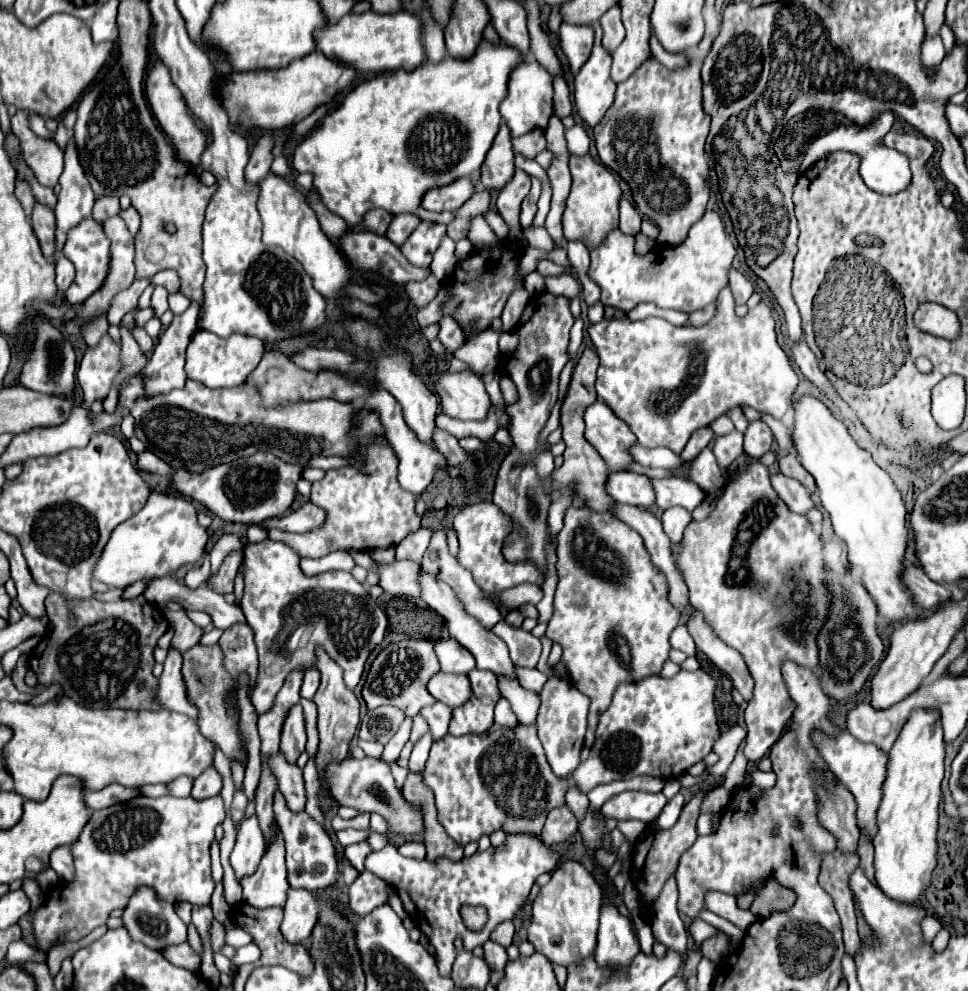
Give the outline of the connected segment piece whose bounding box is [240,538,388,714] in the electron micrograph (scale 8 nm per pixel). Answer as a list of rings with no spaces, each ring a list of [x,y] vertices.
[[[262,540],[244,550],[244,596],[240,608],[254,630],[260,674],[252,694],[258,714],[272,708],[286,676],[296,670],[316,668],[316,650],[322,648],[344,670],[344,682],[350,690],[360,682],[370,652],[382,642],[388,618],[368,596],[366,588],[350,572],[330,570],[306,576],[298,566],[300,556],[282,542]]]

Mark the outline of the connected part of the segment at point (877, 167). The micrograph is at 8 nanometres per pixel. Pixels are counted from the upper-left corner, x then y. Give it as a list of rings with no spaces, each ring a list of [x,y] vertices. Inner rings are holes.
[[[884,110],[884,112],[880,112],[874,120],[870,120],[864,126],[856,128],[854,124],[850,124],[850,126],[838,126],[838,128],[830,130],[828,134],[816,138],[810,144],[810,148],[806,150],[806,154],[802,158],[800,172],[806,172],[818,160],[822,160],[822,158],[826,158],[826,156],[842,150],[842,152],[850,152],[850,154],[860,156],[860,174],[862,174],[864,182],[872,190],[876,190],[880,194],[896,194],[896,192],[904,190],[908,186],[908,182],[910,182],[909,160],[907,156],[895,149],[884,146],[884,142],[882,142],[882,136],[892,128],[892,124],[894,124],[894,114],[890,110]]]

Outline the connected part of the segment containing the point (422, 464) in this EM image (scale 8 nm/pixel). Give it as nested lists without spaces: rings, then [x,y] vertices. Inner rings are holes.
[[[376,388],[368,398],[364,398],[364,406],[376,410],[376,412],[380,414],[380,420],[384,422],[384,428],[386,428],[386,434],[388,434],[388,442],[392,442],[392,446],[394,446],[394,450],[396,450],[396,454],[398,454],[398,460],[400,460],[400,476],[398,476],[400,486],[402,486],[404,490],[408,490],[408,492],[422,494],[424,488],[432,482],[434,472],[436,472],[440,466],[446,464],[446,462],[444,462],[444,456],[442,456],[438,450],[430,448],[428,444],[420,442],[420,440],[408,430],[408,426],[406,426],[406,422],[404,422],[404,418],[402,418],[402,406],[400,406],[400,404],[396,402],[396,398],[394,398],[392,394],[388,394],[386,390]]]

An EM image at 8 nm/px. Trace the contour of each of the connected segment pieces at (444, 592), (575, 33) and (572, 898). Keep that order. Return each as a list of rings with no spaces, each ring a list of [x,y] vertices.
[[[422,572],[422,576],[420,576],[420,584],[422,584],[422,590],[424,590],[422,600],[424,600],[432,610],[436,610],[436,612],[448,622],[450,636],[456,638],[464,648],[468,648],[468,650],[472,652],[472,656],[476,658],[476,666],[478,666],[478,668],[482,668],[482,670],[492,670],[494,674],[508,674],[510,678],[516,678],[516,676],[514,676],[514,664],[512,664],[512,660],[510,660],[510,656],[508,656],[506,644],[504,644],[496,634],[492,634],[488,628],[484,630],[484,626],[480,626],[480,622],[478,622],[476,618],[472,618],[472,616],[464,610],[462,602],[456,598],[456,592],[454,592],[448,584],[444,584],[444,582],[432,578],[432,576],[426,574],[426,572]]]
[[[562,22],[562,26],[560,26],[560,46],[570,60],[572,74],[576,74],[582,68],[582,64],[590,58],[590,52],[592,52],[592,46],[594,46],[592,26]]]
[[[564,858],[554,870],[550,882],[542,886],[540,896],[532,904],[532,924],[528,926],[528,940],[536,946],[536,952],[544,954],[550,962],[568,966],[588,956],[596,948],[600,916],[600,886],[592,872],[578,860]]]

